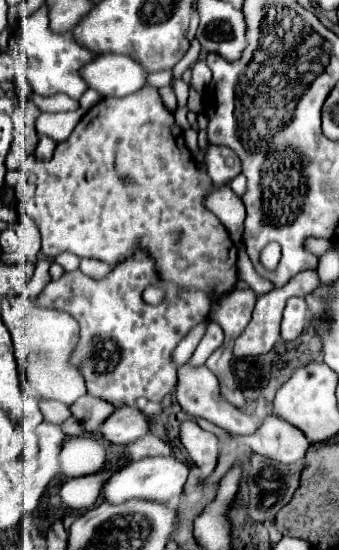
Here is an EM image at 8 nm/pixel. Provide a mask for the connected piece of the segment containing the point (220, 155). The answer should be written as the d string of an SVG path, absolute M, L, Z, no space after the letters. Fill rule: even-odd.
M208 146L206 170L214 186L228 186L242 172L242 164L236 152L232 152L232 148Z

